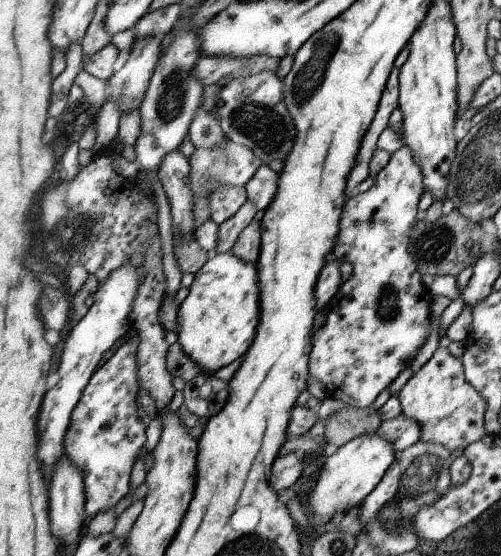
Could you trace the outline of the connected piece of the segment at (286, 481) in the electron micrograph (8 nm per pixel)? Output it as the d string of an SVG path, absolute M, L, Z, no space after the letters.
M298 450L278 455L274 459L269 483L277 494L291 487L300 478L300 474L304 470L303 458L304 452Z

